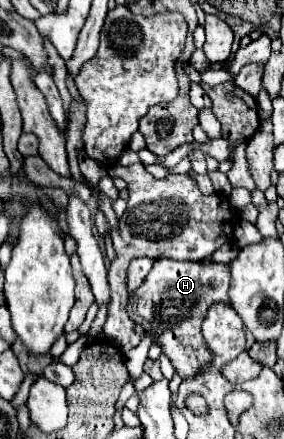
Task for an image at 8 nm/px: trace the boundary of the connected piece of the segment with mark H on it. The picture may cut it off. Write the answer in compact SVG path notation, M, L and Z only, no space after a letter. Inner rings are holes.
M157 259L151 273L143 281L143 285L131 295L151 295L151 299L129 299L135 307L153 307L157 303L157 329L163 331L165 327L165 345L163 353L171 359L173 367L179 371L183 379L195 375L199 365L209 363L209 349L205 347L205 339L201 335L201 323L205 319L205 311L211 303L223 301L227 303L227 289L229 289L229 269L227 265L201 265L193 261L171 261L171 259ZM165 307L165 325L159 309Z

